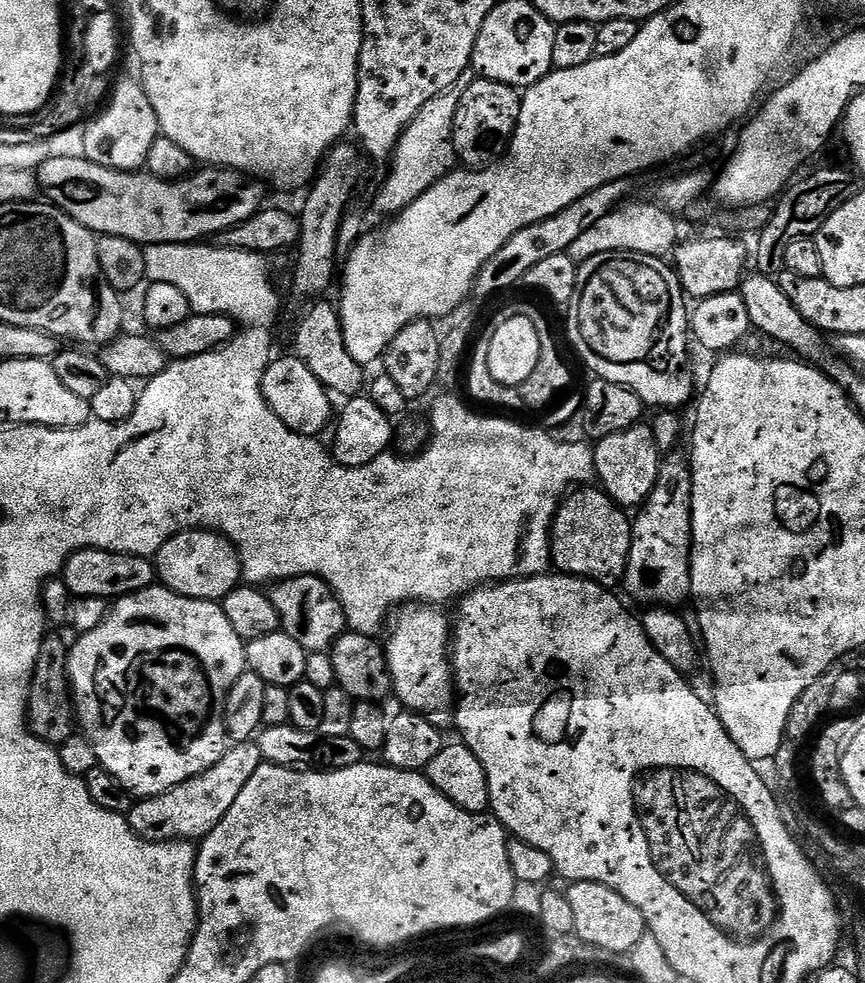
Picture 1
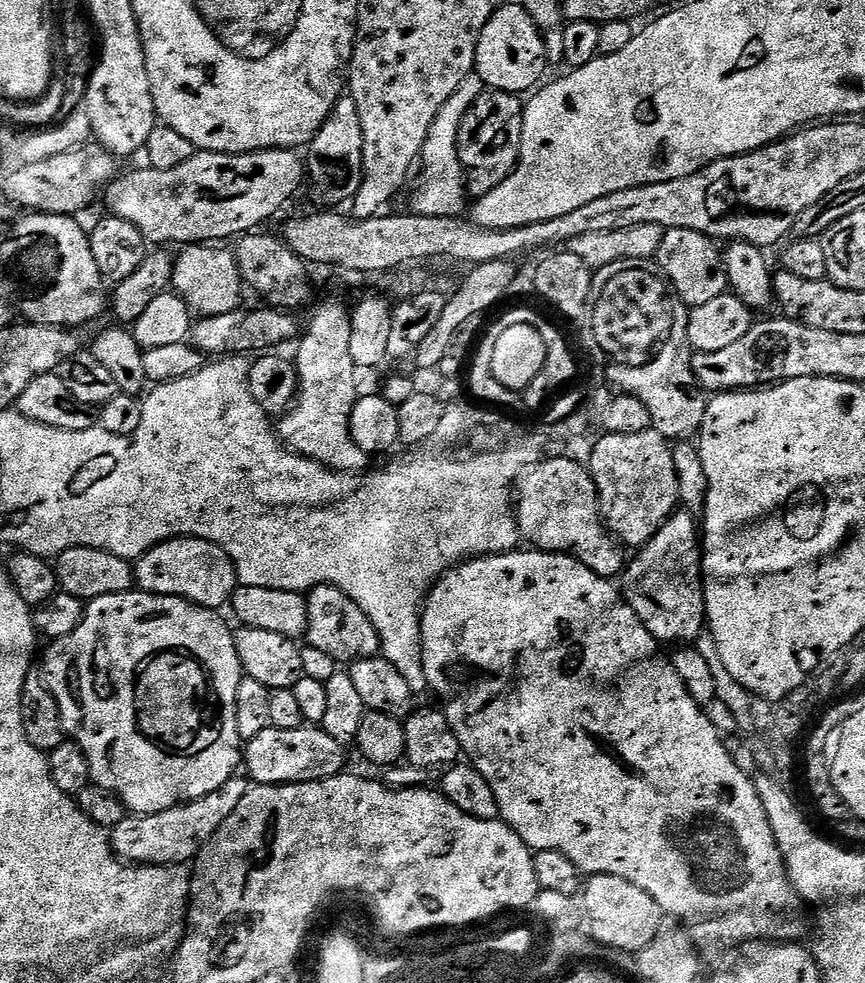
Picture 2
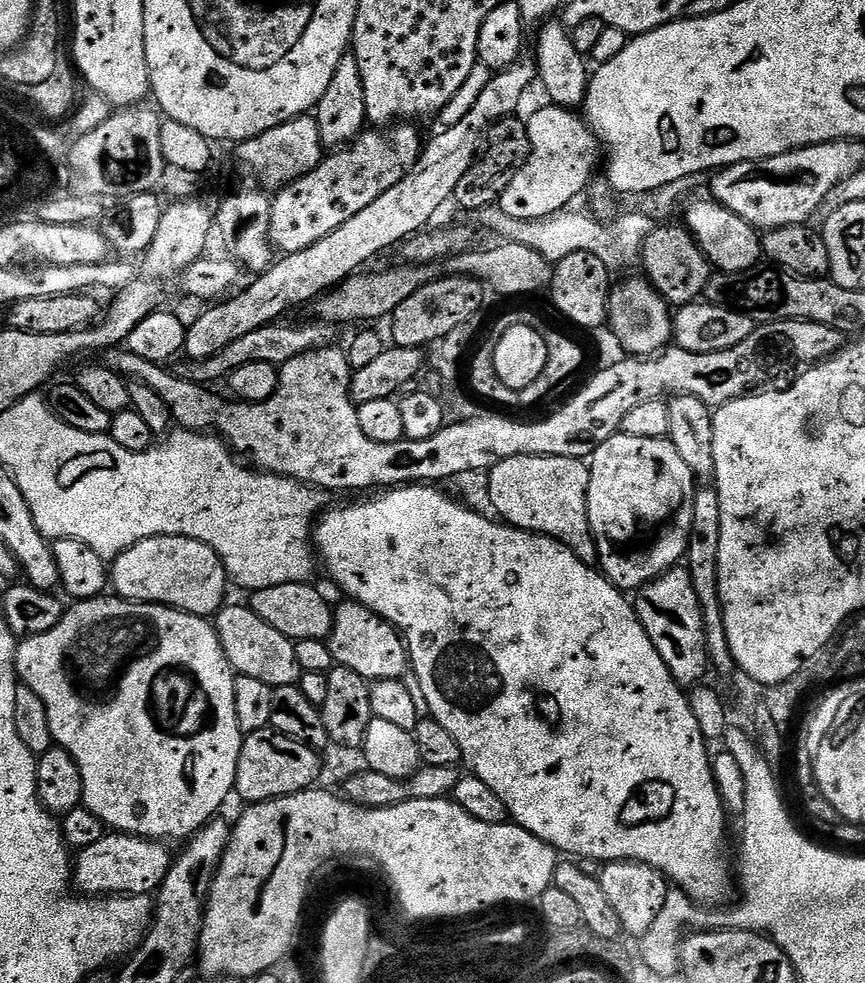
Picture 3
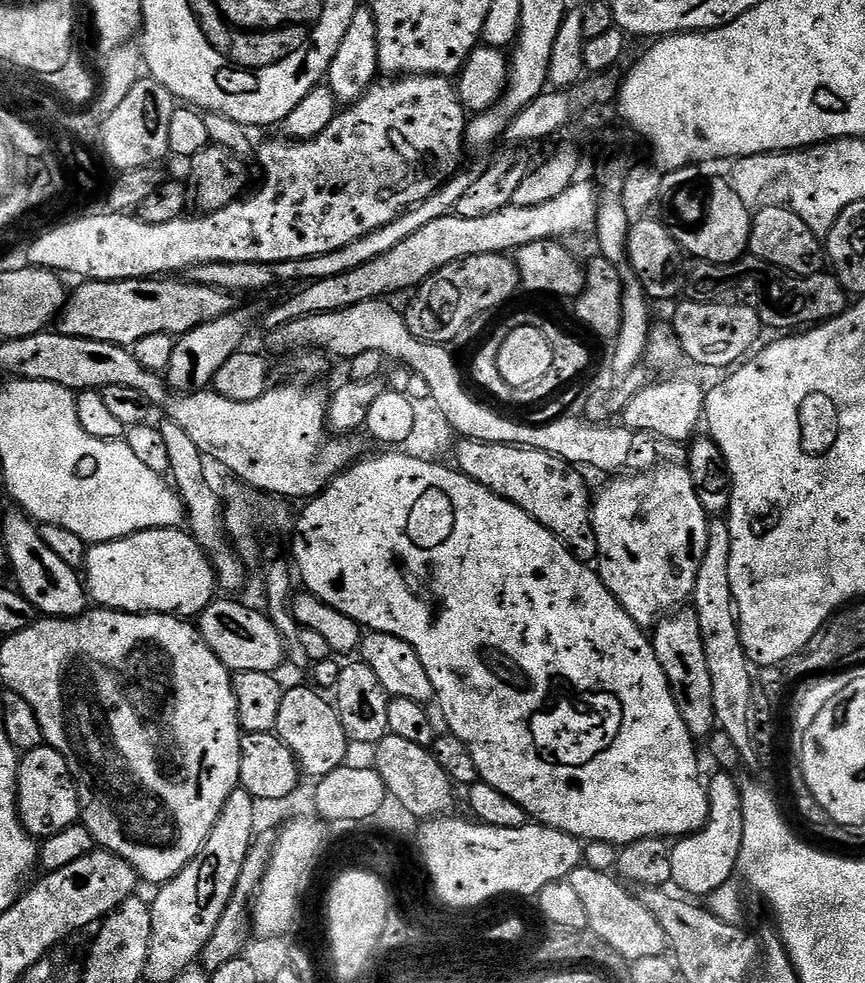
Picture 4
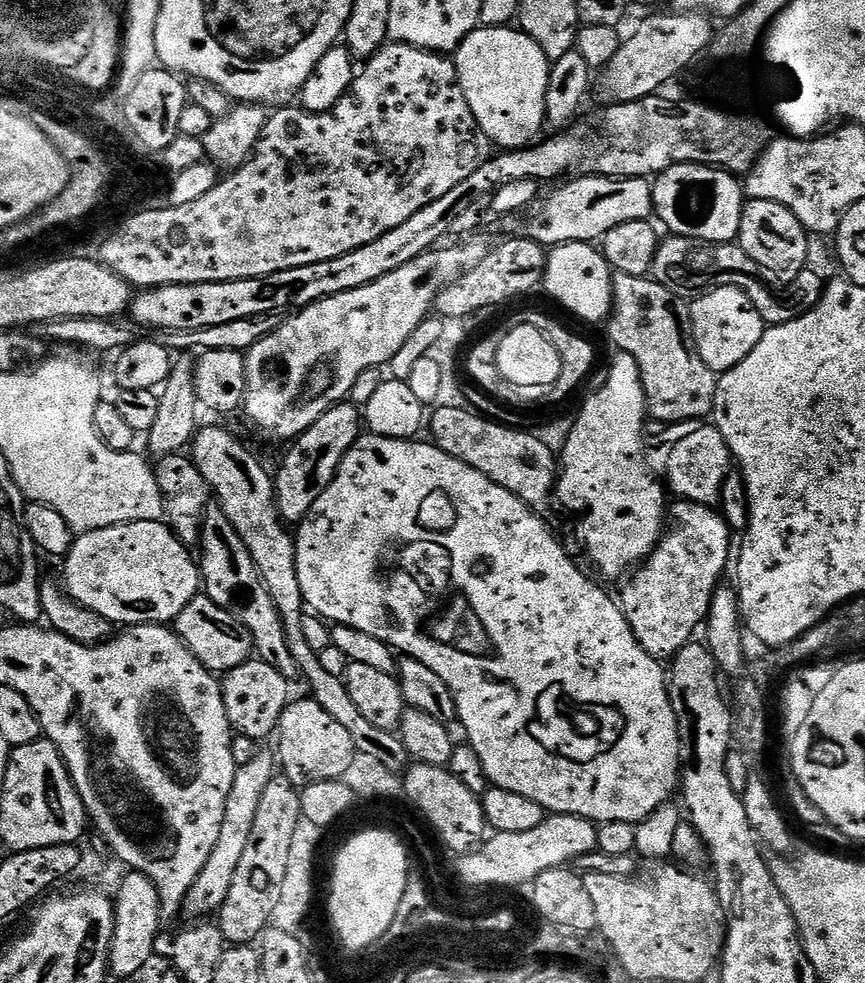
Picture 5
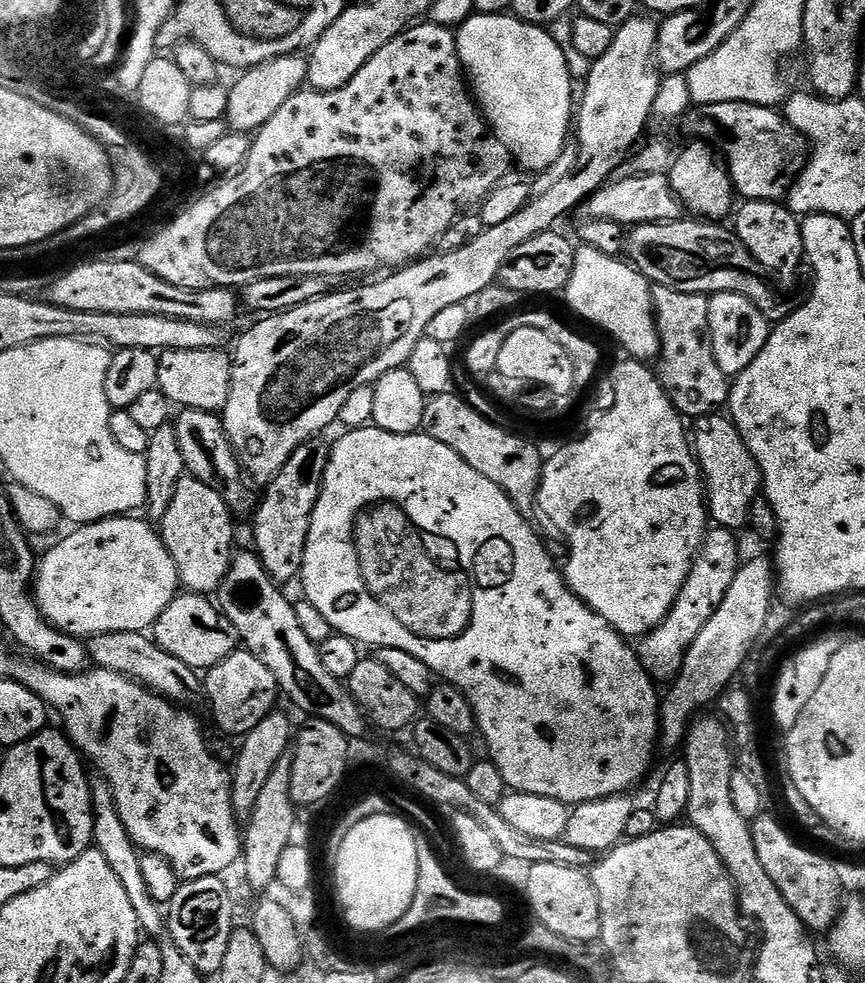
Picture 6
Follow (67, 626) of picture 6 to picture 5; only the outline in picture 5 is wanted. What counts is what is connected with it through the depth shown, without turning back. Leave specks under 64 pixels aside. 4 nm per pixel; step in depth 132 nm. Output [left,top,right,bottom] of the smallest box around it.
[64,520,202,626]

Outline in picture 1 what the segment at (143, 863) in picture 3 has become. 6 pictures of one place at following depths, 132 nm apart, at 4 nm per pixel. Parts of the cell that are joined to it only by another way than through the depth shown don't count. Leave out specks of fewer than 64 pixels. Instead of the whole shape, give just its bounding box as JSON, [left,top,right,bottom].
[126,742,262,842]

